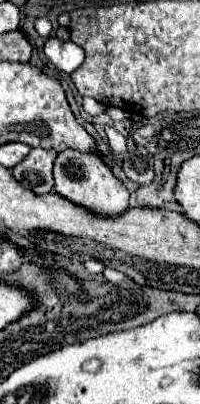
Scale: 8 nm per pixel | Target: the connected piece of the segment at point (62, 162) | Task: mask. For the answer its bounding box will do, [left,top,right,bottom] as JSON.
[54,148,130,216]

